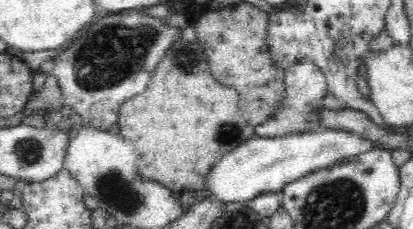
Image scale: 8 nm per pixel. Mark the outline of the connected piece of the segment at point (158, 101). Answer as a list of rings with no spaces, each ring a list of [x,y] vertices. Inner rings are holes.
[[[180,39],[163,54],[145,92],[123,102],[118,114],[120,135],[135,144],[137,154],[143,158],[139,166],[143,177],[162,183],[177,202],[188,209],[208,198],[208,193],[204,192],[204,176],[216,159],[254,135],[254,127],[240,115],[239,98],[235,87],[225,86],[214,77],[201,46]]]

